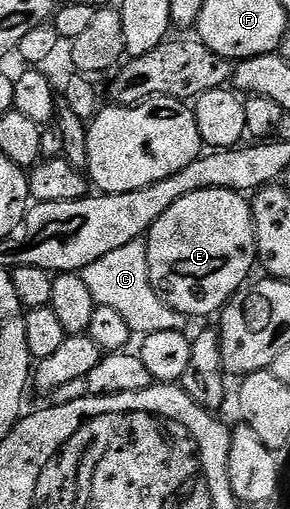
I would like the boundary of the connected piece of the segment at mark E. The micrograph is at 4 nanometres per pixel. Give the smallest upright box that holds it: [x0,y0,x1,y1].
[145,189,258,316]

